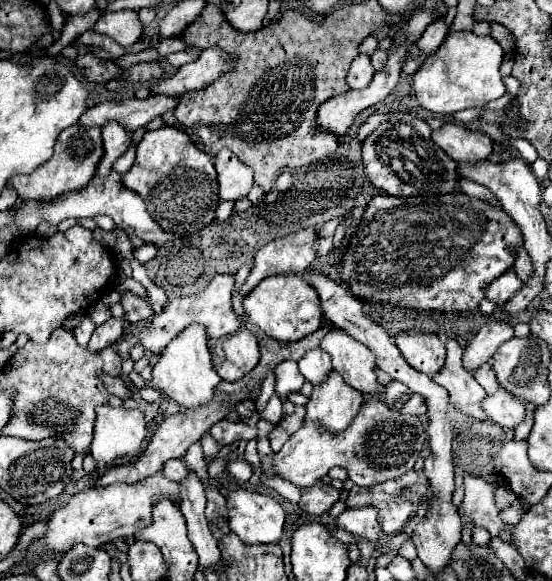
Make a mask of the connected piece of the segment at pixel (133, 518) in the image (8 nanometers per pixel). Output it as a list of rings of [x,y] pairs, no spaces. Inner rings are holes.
[[[155,473],[135,485],[113,483],[103,489],[95,489],[95,487],[85,489],[85,491],[73,495],[65,507],[57,509],[49,517],[47,533],[41,539],[31,543],[31,547],[23,553],[23,561],[35,563],[43,557],[61,557],[75,543],[101,547],[107,541],[113,541],[117,537],[133,537],[135,531],[151,525],[153,507],[161,499],[171,499],[175,503],[175,507],[181,505],[181,483],[167,479],[163,473]]]

